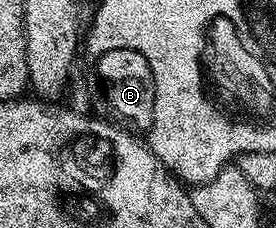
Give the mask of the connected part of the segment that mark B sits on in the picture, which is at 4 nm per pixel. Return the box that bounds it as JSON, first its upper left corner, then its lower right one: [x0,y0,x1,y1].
[94,49,156,133]

